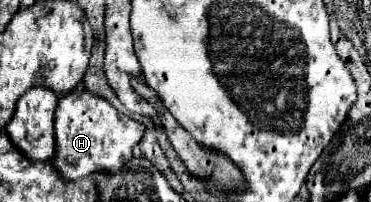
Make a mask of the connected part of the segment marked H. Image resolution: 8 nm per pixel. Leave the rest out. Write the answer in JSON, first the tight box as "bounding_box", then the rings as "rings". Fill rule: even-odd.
{"bounding_box":[55,92,145,178],"rings":[[[69,92],[59,96],[55,110],[55,166],[63,178],[89,176],[99,170],[119,172],[133,154],[133,146],[143,138],[145,126],[113,108],[93,92]]]}

